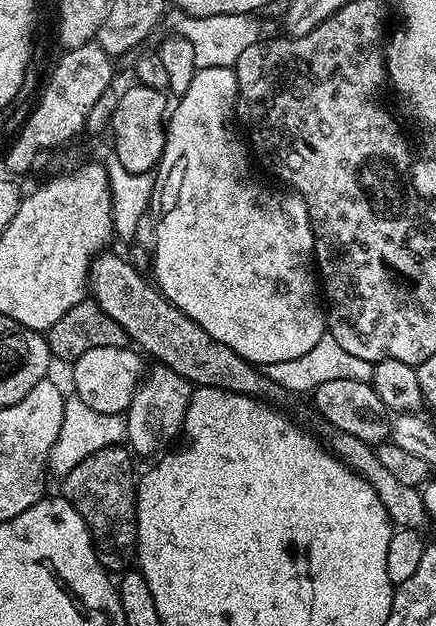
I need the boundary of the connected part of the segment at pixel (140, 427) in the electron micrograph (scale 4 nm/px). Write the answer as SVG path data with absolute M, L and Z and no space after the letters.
M161 363L153 364L153 366L153 369L151 366L147 370L146 376L141 380L140 387L136 390L126 414L126 441L131 452L137 458L152 456L152 458L155 458L157 454L167 450L173 444L171 441L175 437L179 438L181 436L186 411L194 388L192 382L187 381L182 375L178 375L170 367Z

